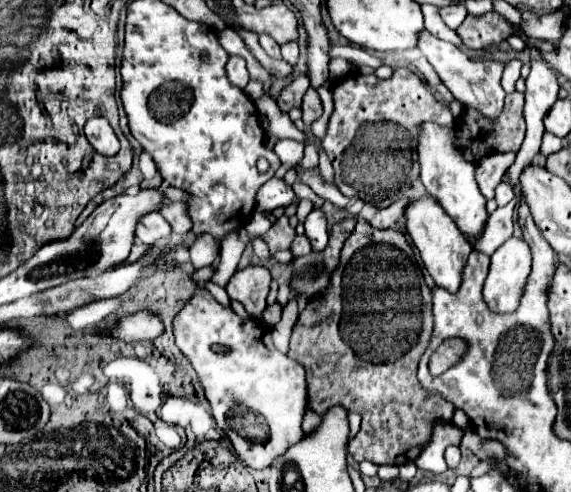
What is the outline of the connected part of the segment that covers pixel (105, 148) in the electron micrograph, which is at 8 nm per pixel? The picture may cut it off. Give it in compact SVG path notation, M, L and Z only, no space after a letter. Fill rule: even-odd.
M92 117L84 125L86 139L100 155L116 155L120 149L118 137L104 117Z

